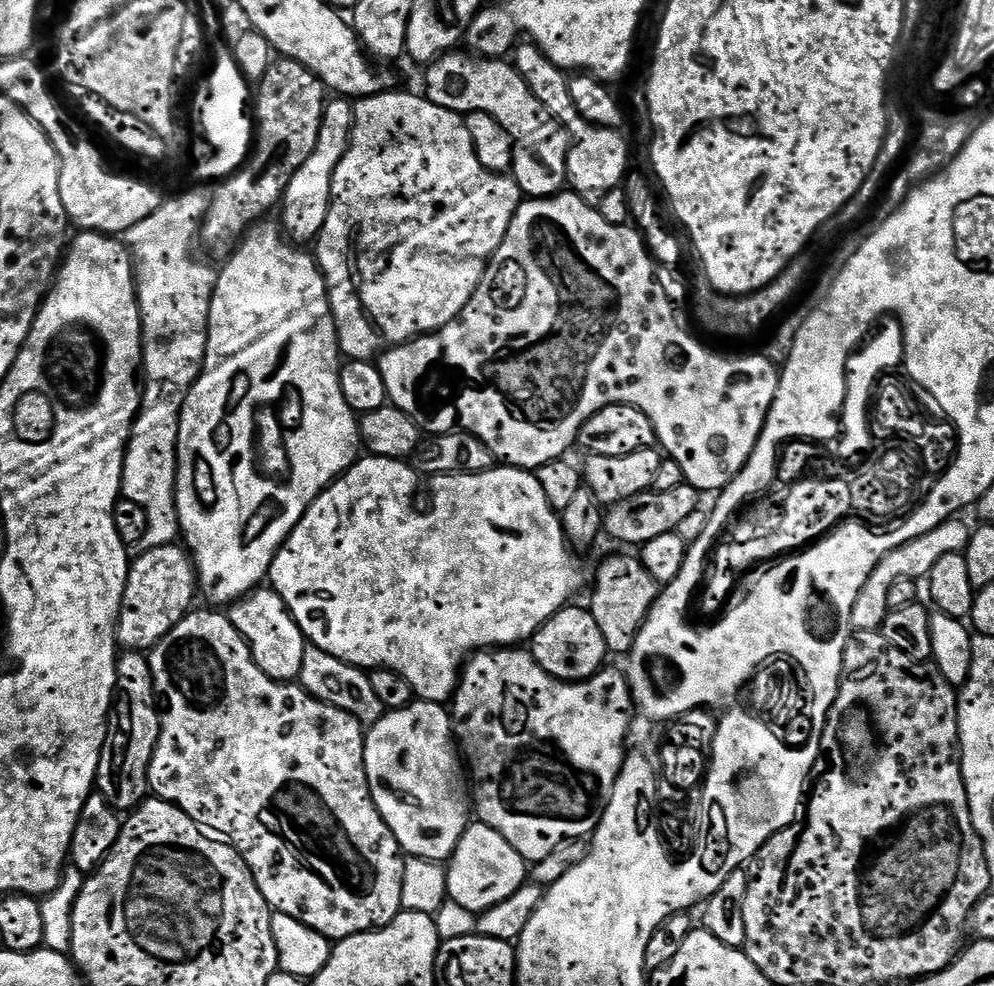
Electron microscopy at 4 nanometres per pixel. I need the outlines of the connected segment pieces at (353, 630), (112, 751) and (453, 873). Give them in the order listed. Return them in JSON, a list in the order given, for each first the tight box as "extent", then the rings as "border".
[{"extent":[267,454,584,705],"border":[[[371,454],[357,459],[356,463],[344,475],[333,480],[306,510],[298,526],[294,526],[284,545],[276,551],[267,579],[270,581],[270,587],[282,598],[282,602],[286,602],[289,614],[294,618],[294,622],[298,622],[304,632],[305,641],[311,647],[326,650],[326,654],[356,668],[394,670],[402,674],[406,682],[410,682],[413,693],[419,699],[447,705],[456,694],[456,685],[460,683],[461,671],[469,657],[481,650],[520,646],[531,641],[532,635],[552,615],[565,607],[571,601],[568,599],[583,586],[584,572],[576,568],[575,558],[568,553],[570,545],[564,537],[564,521],[550,506],[550,502],[546,502],[546,493],[542,490],[542,482],[538,482],[535,471],[497,466],[488,472],[448,473],[431,477],[430,510],[424,513],[420,513],[412,505],[416,480],[418,481],[416,469],[404,460]]]},{"extent":[95,651,160,814],"border":[[[125,651],[116,662],[116,692],[112,695],[112,708],[108,711],[108,733],[102,746],[102,758],[96,771],[95,787],[99,795],[110,802],[110,806],[121,814],[127,814],[132,809],[143,804],[149,795],[148,771],[152,755],[160,733],[160,709],[154,690],[154,678],[148,656],[142,652]]]},{"extent":[446,822,529,914],"border":[[[479,822],[469,823],[458,846],[452,851],[446,864],[448,874],[448,900],[471,914],[485,912],[490,906],[504,902],[529,879],[529,865],[520,857],[518,850],[490,826]]]}]

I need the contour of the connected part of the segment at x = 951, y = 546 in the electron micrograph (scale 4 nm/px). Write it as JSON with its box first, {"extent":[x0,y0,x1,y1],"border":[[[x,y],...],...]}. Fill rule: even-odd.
{"extent":[852,518,972,632],"border":[[[953,518],[942,522],[930,534],[922,534],[922,538],[914,538],[886,554],[878,566],[866,578],[866,586],[858,594],[858,602],[854,602],[852,607],[852,628],[856,632],[874,632],[880,629],[884,624],[884,619],[889,614],[888,599],[890,598],[890,589],[893,588],[894,582],[899,579],[912,579],[914,581],[923,581],[934,570],[938,563],[938,558],[945,554],[958,554],[963,552],[964,548],[970,542],[972,537],[972,528],[963,524],[963,519]]]}

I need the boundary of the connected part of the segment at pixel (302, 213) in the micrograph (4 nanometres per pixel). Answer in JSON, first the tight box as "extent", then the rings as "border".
{"extent":[278,98,354,246],"border":[[[332,98],[324,105],[322,126],[318,130],[318,146],[314,146],[314,154],[302,162],[298,174],[290,178],[290,186],[286,186],[282,203],[278,212],[284,215],[282,227],[295,243],[304,246],[315,241],[320,235],[322,226],[326,226],[326,214],[330,214],[332,201],[332,183],[334,170],[338,170],[338,162],[352,145],[352,131],[354,130],[354,104],[348,98]]]}

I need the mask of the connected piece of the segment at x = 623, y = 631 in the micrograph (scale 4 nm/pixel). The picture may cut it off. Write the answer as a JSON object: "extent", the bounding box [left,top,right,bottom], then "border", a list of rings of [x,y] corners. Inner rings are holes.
{"extent":[590,555,661,653],"border":[[[635,555],[612,556],[601,562],[596,572],[596,585],[592,588],[590,611],[594,622],[598,622],[598,630],[602,630],[602,638],[606,638],[609,653],[631,653],[634,638],[661,591],[661,585],[656,583],[650,570],[646,570],[646,566]]]}

